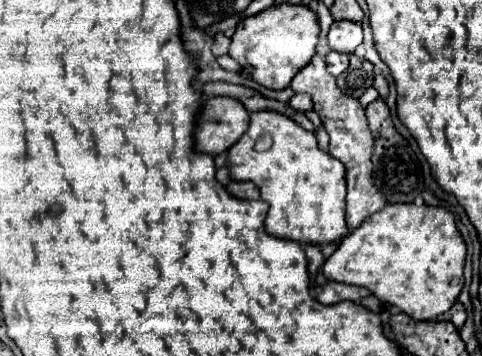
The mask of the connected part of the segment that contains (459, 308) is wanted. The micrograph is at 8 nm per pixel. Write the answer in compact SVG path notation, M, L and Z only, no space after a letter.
M456 302L456 304L448 310L446 318L448 318L448 320L456 326L456 328L462 328L462 326L464 326L464 322L466 322L466 312L464 312L464 306L462 306L460 302Z

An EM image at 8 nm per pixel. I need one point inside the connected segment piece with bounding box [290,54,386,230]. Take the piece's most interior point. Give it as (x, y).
(351, 141)

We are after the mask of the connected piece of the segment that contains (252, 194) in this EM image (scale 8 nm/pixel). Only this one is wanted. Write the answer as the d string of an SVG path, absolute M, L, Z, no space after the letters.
M230 182L230 184L226 186L226 190L228 190L234 198L260 200L260 192L258 192L256 184L252 184L252 182Z

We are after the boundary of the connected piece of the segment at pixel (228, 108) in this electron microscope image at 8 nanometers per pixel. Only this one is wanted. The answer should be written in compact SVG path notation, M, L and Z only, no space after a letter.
M216 96L200 106L196 122L196 152L218 156L226 152L248 128L246 108L232 98Z

